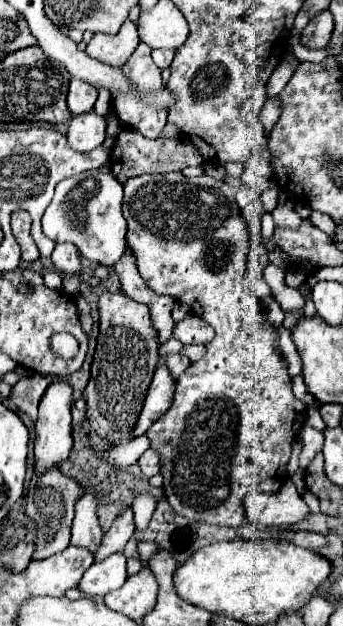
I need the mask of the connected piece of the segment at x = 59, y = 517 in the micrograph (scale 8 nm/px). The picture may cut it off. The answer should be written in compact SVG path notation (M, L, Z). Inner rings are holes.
M58 469L32 477L28 497L26 497L28 501L26 515L36 523L36 539L34 539L36 549L34 549L32 561L56 555L70 545L70 529L72 529L74 507L78 497L82 497L82 487L76 481L70 481L68 477L64 477Z

